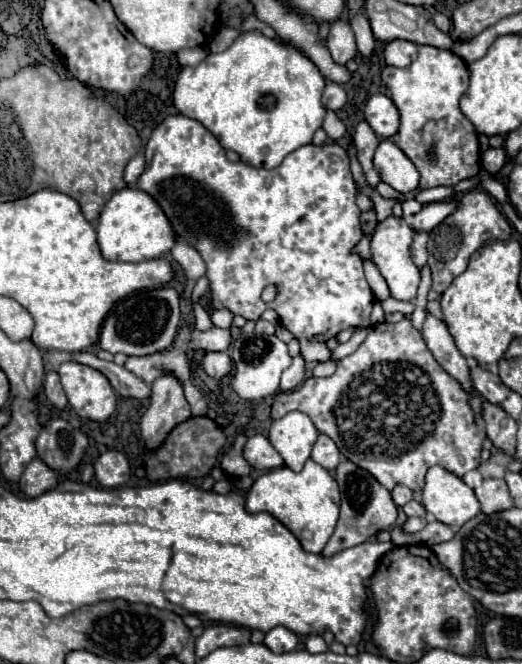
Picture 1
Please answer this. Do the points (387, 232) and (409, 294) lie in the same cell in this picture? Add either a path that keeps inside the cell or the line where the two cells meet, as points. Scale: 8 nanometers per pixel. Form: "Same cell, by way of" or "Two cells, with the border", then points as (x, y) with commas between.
Same cell, by way of (394, 247), (408, 294)

